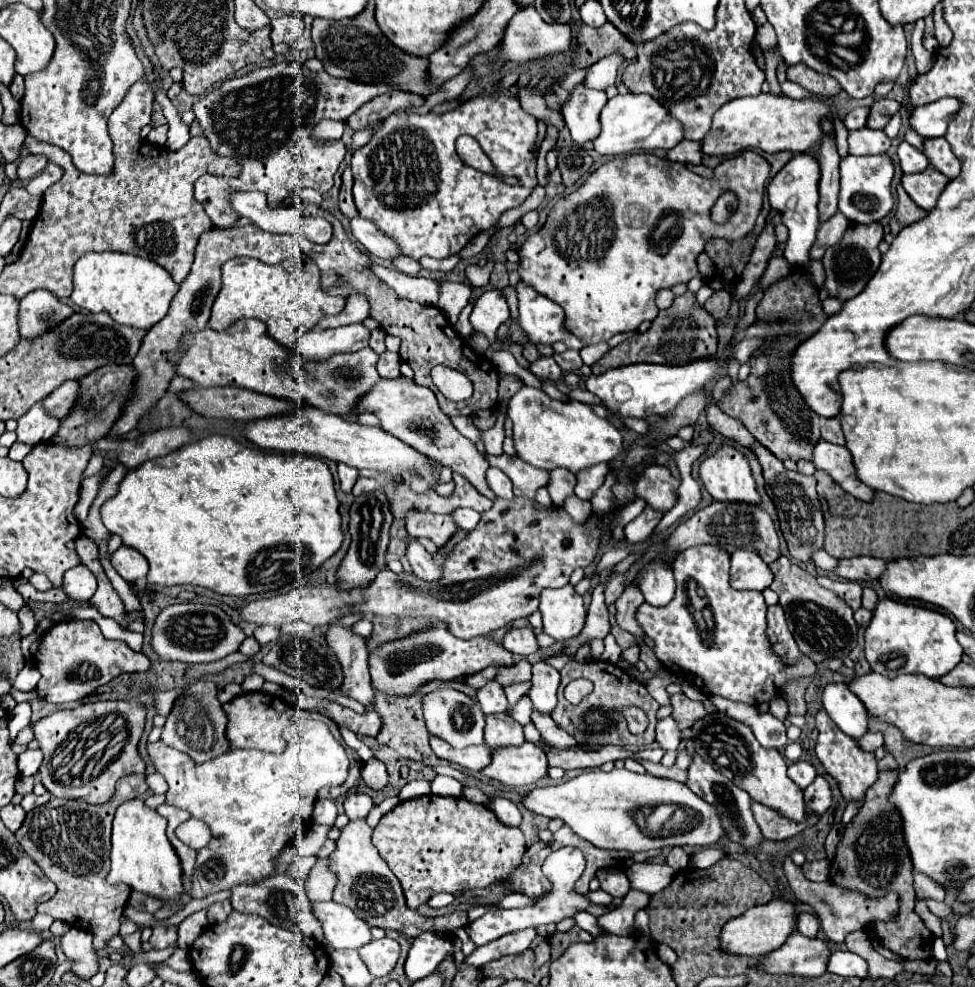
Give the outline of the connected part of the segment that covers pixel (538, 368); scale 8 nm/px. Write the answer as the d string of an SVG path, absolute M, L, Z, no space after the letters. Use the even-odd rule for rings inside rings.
M541 356L541 358L535 360L535 362L531 362L529 370L531 370L539 380L557 380L557 378L563 374L561 368L557 366L557 362L555 362L553 358L545 358L545 356Z

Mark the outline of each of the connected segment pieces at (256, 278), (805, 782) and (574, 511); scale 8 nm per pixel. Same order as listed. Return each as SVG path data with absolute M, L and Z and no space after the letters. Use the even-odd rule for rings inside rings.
M233 258L229 262L223 264L223 288L213 304L211 310L211 320L209 320L209 328L213 330L227 330L231 324L235 324L241 318L259 318L267 324L269 328L269 336L273 340L277 340L281 346L295 350L299 338L309 332L311 328L317 326L317 322L327 316L327 314L341 314L343 306L345 306L345 296L331 296L321 288L321 270L319 266L311 260L311 258L303 258L303 260L287 260L275 266L263 264L259 260L253 258Z
M803 760L789 764L787 774L789 774L789 778L791 778L799 788L807 788L807 786L815 780L815 776L817 776L817 774L815 774L815 768L813 768L809 762L803 762Z
M571 494L571 496L565 498L563 508L567 508L567 512L571 514L571 518L575 522L581 522L581 520L589 518L589 514L591 514L591 502L585 502L585 500L577 498L575 494Z

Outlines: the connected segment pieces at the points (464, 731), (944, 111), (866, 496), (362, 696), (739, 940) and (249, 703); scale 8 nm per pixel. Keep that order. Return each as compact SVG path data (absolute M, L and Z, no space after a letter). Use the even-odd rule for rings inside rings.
M443 684L441 690L423 698L423 714L427 722L427 732L449 742L453 748L467 748L483 744L485 714L479 710L479 702L471 700L467 694L457 692L451 684Z
M943 98L933 104L915 108L909 116L909 124L921 138L939 138L945 134L947 122L953 118L953 114L957 114L957 110L959 100Z
M821 440L813 448L813 464L817 470L825 470L827 474L831 474L831 478L835 478L835 482L855 498L871 502L871 498L875 496L875 490L859 480L851 452L845 446L837 446Z
M341 622L329 624L329 630L325 634L325 640L339 656L339 664L343 666L345 682L341 686L345 696L351 696L365 704L365 708L373 708L375 692L371 688L371 678L369 678L369 650L365 640L351 630L351 626L343 626Z
M771 900L763 906L755 906L741 914L739 918L733 918L725 924L721 932L721 946L723 950L739 956L761 956L769 954L771 950L777 950L783 946L783 942L797 930L797 908L793 902L787 900Z
M253 692L253 694L241 694L233 698L231 702L223 704L223 710L227 712L229 726L227 726L227 738L231 742L231 748L255 748L271 754L281 754L287 744L281 736L281 732L293 722L295 716L303 716L305 712L299 712L291 706L287 706L283 700Z

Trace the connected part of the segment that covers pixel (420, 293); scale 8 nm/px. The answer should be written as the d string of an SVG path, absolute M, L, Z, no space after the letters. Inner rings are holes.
M371 262L369 268L371 272L375 272L377 278L381 278L389 288L393 288L403 298L431 306L435 306L439 300L439 282L435 282L433 278L425 278L425 276L413 278L377 262Z

